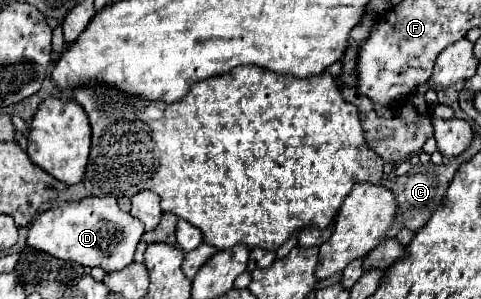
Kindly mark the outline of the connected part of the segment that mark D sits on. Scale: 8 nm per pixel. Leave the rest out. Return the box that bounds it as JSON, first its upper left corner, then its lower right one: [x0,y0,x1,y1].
[27,197,143,273]

